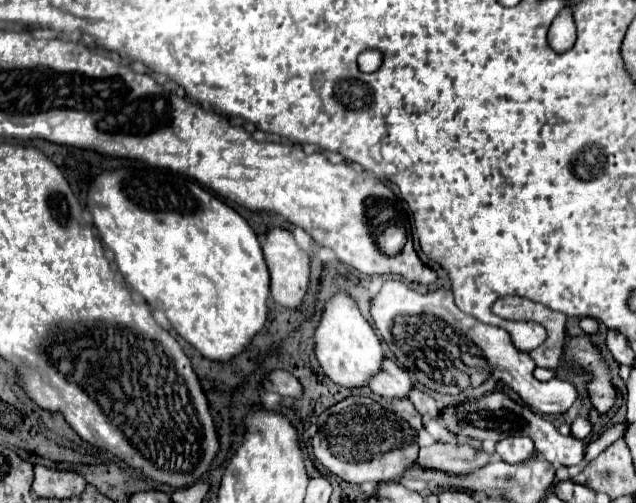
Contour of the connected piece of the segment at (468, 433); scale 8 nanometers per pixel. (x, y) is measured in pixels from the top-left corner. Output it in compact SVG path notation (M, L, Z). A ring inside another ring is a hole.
M499 390L485 394L481 398L471 398L465 402L443 406L439 412L439 420L445 424L445 428L451 434L457 434L461 438L475 438L479 442L487 442L487 440L501 442L511 436L529 436L535 442L537 452L555 466L559 466L559 464L575 466L585 456L585 444L581 440L577 440L573 436L561 436L549 420L541 418L529 406L515 402L505 392L499 392Z

